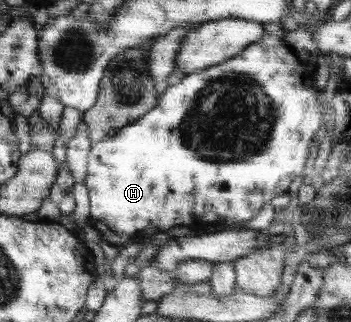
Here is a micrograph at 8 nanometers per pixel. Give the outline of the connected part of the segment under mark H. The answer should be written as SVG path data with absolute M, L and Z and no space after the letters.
M265 31L259 41L250 43L243 51L227 61L186 74L181 83L169 86L160 95L158 104L139 120L111 133L105 140L99 140L99 143L92 143L89 158L87 158L87 177L83 184L87 186L89 192L91 213L89 222L99 232L102 242L122 248L128 243L139 242L140 236L147 228L155 228L163 232L174 227L188 227L196 232L197 227L203 227L209 223L245 223L255 218L267 202L288 192L291 182L305 170L311 143L315 133L321 127L321 111L317 101L317 92L320 90L313 81L313 76L315 76L313 64L300 60L286 42Z

